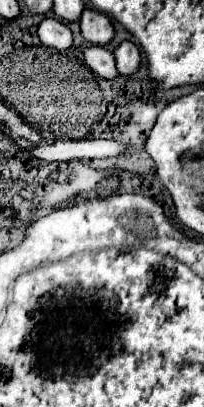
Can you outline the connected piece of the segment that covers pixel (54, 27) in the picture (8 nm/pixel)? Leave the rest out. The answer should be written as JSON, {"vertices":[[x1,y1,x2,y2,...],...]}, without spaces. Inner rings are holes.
{"vertices":[[49,16,43,18,43,22,39,24,37,36,39,36,39,40,45,46,55,48,59,52,65,52,65,50,69,50,73,46,73,34,71,34,71,30,65,24,61,24,59,20,49,18]]}

